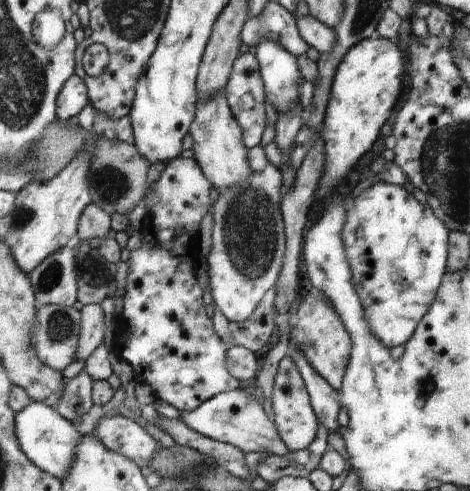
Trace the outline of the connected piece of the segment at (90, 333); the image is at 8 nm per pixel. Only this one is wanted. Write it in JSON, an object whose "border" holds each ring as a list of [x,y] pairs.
{"border":[[[87,304],[80,311],[83,314],[82,332],[80,333],[79,356],[86,360],[100,344],[104,336],[104,318],[100,304]]]}

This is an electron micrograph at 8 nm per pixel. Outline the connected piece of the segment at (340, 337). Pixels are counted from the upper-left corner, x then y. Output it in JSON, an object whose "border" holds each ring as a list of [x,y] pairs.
{"border":[[[308,294],[300,304],[296,324],[291,328],[288,351],[291,353],[298,350],[307,355],[310,366],[317,370],[334,390],[339,391],[343,388],[343,378],[346,376],[347,365],[350,364],[354,343],[340,315],[336,314],[335,307],[322,297],[318,294]]]}

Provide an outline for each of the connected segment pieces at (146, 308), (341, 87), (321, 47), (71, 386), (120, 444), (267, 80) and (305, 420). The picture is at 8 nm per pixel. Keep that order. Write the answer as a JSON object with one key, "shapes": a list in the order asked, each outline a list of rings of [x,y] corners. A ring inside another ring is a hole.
{"shapes":[[[[188,154],[167,162],[166,168],[161,172],[158,180],[152,182],[152,186],[147,189],[147,194],[143,198],[144,202],[146,202],[146,218],[142,220],[142,222],[146,222],[146,228],[140,230],[142,244],[140,244],[140,248],[131,250],[128,260],[128,274],[126,279],[124,279],[126,287],[120,315],[124,317],[124,322],[126,322],[126,332],[116,334],[114,341],[114,347],[120,358],[126,360],[132,366],[137,379],[151,386],[153,394],[157,398],[171,404],[180,412],[190,412],[198,409],[203,402],[215,397],[216,394],[233,391],[240,386],[240,382],[227,369],[227,349],[230,345],[226,344],[224,338],[220,337],[220,330],[216,330],[216,318],[213,318],[212,314],[208,314],[208,302],[204,302],[204,286],[200,286],[200,274],[196,274],[196,270],[200,270],[200,262],[197,262],[197,257],[200,256],[198,254],[200,224],[204,222],[204,218],[208,218],[208,214],[212,214],[212,206],[216,206],[216,198],[212,198],[212,187],[211,179],[208,179],[207,175],[203,174],[203,167],[195,161],[192,155]]],[[[378,37],[361,40],[344,55],[338,65],[320,136],[324,141],[324,174],[318,182],[315,196],[326,196],[342,178],[352,172],[356,162],[372,148],[380,136],[380,128],[390,118],[402,94],[405,54],[394,41]]],[[[295,15],[295,19],[296,26],[299,27],[304,42],[307,42],[309,47],[316,48],[319,54],[322,54],[322,52],[330,53],[338,44],[335,30],[320,22],[319,19],[314,18],[312,15],[301,18]]],[[[85,368],[72,379],[66,380],[65,393],[55,409],[63,415],[65,419],[76,423],[80,416],[84,416],[92,408],[93,400],[91,390],[93,380]]],[[[104,416],[91,435],[100,438],[108,450],[136,462],[138,468],[149,466],[160,444],[146,429],[124,416]]],[[[263,40],[255,47],[254,55],[264,79],[265,98],[278,113],[286,112],[290,106],[299,104],[301,70],[298,58],[274,40]]],[[[287,354],[280,360],[273,386],[269,391],[275,414],[274,423],[282,442],[290,451],[306,450],[318,436],[319,417],[311,403],[310,392],[295,361]]]]}

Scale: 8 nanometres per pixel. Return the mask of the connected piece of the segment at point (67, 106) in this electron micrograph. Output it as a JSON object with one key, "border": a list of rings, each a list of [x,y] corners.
{"border":[[[79,75],[68,78],[58,98],[58,115],[62,121],[70,121],[90,103],[87,83]]]}

